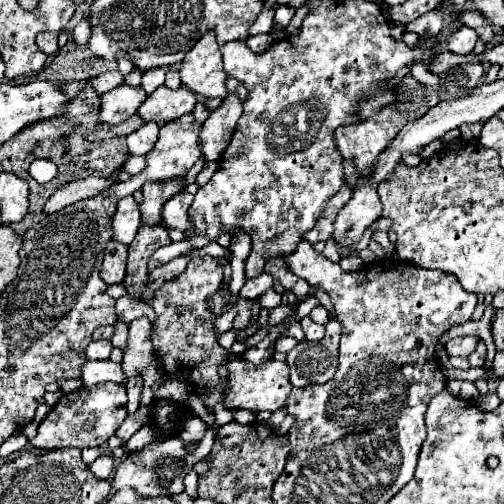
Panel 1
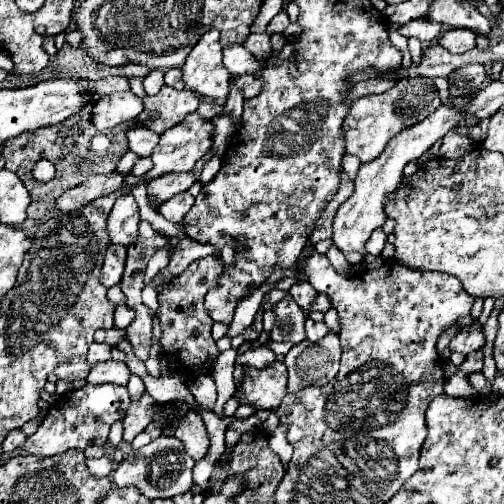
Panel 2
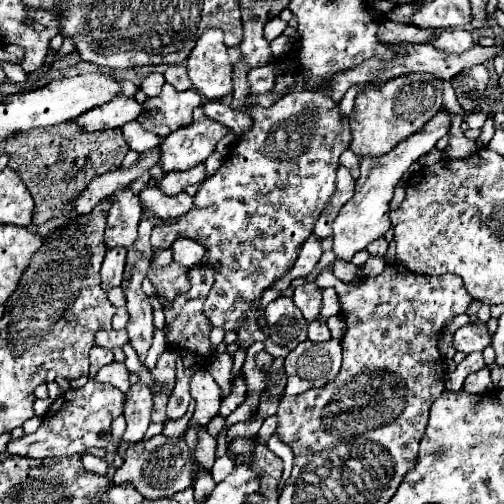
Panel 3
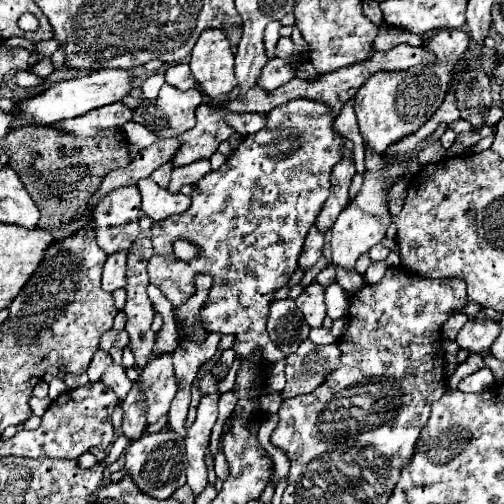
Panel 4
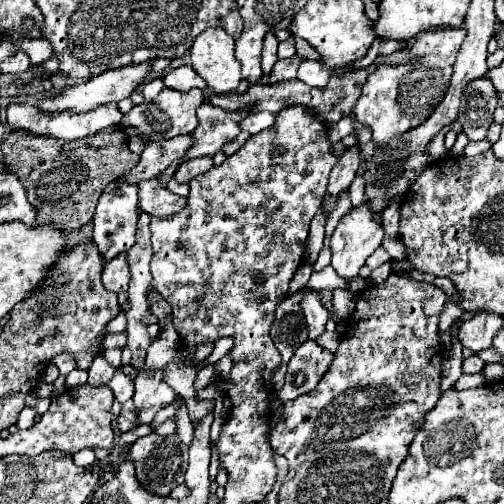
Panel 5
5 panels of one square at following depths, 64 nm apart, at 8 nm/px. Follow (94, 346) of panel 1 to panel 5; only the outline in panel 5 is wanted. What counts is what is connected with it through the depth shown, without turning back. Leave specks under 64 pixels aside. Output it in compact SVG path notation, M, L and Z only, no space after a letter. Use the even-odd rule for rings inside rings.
M96 356L92 360L92 366L88 370L88 384L90 386L100 386L100 384L108 384L108 380L112 378L114 368L104 360L104 356Z

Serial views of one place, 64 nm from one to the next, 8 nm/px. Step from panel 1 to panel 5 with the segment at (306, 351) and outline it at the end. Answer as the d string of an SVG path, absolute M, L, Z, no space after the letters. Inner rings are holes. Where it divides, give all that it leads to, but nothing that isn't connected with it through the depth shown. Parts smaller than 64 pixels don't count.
M312 340L304 342L294 352L294 356L288 364L286 384L278 392L278 398L282 402L288 402L288 400L296 400L302 394L312 392L318 386L324 372L328 370L328 366L332 364L332 360L334 360L332 352L320 348Z

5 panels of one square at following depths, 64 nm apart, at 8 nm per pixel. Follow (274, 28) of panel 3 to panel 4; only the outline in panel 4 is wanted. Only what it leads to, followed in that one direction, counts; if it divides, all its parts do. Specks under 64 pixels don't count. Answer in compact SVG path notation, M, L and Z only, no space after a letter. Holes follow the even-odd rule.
M270 22L266 26L266 32L264 32L264 42L266 42L266 56L268 60L274 58L274 48L276 48L276 42L280 38L280 22Z

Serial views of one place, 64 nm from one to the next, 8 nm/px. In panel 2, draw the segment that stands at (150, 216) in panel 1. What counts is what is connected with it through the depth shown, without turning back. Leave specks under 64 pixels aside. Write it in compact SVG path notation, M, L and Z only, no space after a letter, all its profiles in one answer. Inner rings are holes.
M180 172L180 174L168 174L168 176L158 176L156 180L148 182L148 196L150 196L150 206L156 208L156 202L164 202L172 196L176 196L178 192L184 192L186 188L190 188L196 182L196 174L194 172Z

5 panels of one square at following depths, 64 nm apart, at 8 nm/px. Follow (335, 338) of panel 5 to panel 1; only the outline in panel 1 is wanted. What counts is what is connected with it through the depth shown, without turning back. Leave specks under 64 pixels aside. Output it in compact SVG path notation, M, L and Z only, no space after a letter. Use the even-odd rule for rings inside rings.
M308 316L302 318L302 330L306 334L306 340L320 340L324 336L324 326L312 322Z

